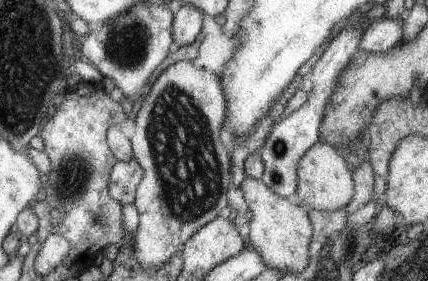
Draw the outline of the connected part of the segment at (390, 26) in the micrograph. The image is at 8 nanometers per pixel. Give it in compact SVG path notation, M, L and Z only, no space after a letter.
M385 16L374 19L360 36L355 52L366 52L366 54L388 52L400 41L402 22L403 20L388 20Z

